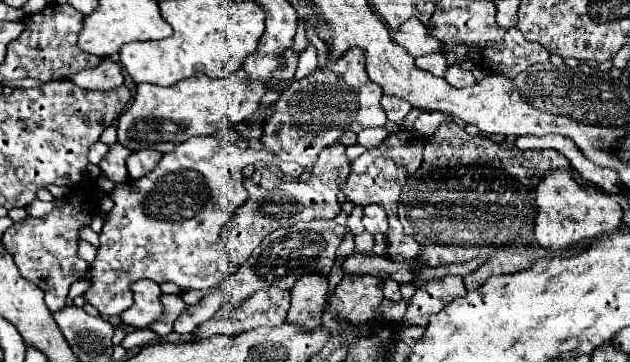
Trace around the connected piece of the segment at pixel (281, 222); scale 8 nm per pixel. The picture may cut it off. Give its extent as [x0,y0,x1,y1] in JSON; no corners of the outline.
[225,143,351,263]

